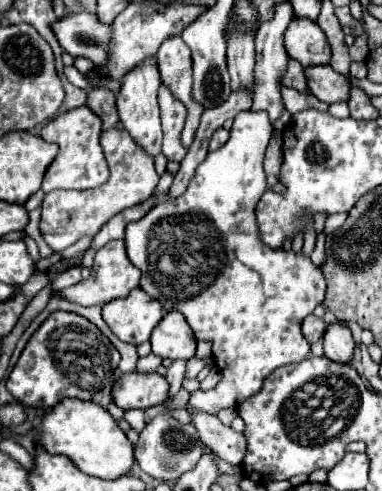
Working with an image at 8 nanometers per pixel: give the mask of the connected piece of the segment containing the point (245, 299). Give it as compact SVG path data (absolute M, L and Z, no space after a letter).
M246 110L246 112L240 112L236 118L234 118L234 126L230 130L230 140L216 152L208 152L206 160L196 168L196 174L192 178L192 182L188 184L186 192L180 196L180 198L160 198L156 202L156 206L150 208L150 212L136 220L136 222L130 222L126 226L126 236L124 236L124 242L126 242L126 250L128 250L128 258L132 264L136 264L142 272L142 280L140 280L140 288L150 294L152 298L156 298L162 308L166 312L180 312L184 314L188 326L192 328L196 340L208 340L212 344L212 356L214 356L214 364L218 366L220 374L222 374L222 380L220 384L214 388L214 390L196 390L196 392L190 392L190 400L188 400L188 412L206 412L206 414L218 414L222 408L228 408L228 406L240 406L240 402L244 402L248 396L256 394L260 388L262 388L262 382L278 368L278 366L284 366L284 364L292 364L292 362L300 362L304 358L308 358L310 354L310 344L306 342L306 338L302 336L300 332L300 326L302 326L302 320L312 314L312 310L324 302L324 276L322 276L322 270L304 254L304 252L294 252L294 250L268 250L268 246L262 246L260 242L260 232L256 230L256 214L254 214L254 208L256 208L256 202L260 200L260 196L266 192L266 174L264 174L264 168L262 168L262 158L264 158L264 150L272 138L272 124L268 120L268 114L266 112L252 112L252 110Z

